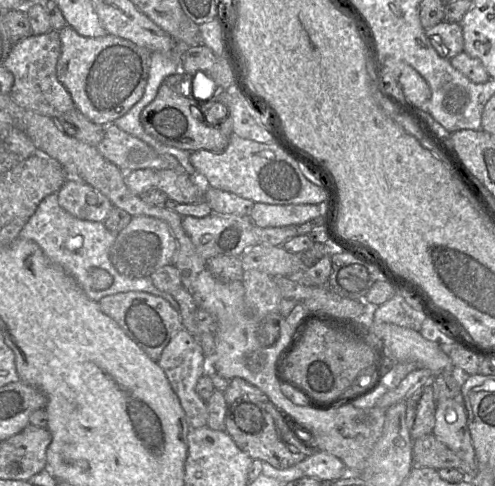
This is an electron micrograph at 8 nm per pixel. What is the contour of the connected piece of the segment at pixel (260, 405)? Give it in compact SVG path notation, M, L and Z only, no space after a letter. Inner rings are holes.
M235 377L229 381L223 394L227 404L225 431L252 460L259 459L277 469L287 469L316 450L312 445L312 439L309 442L309 438L305 436L308 430L287 417L254 385Z

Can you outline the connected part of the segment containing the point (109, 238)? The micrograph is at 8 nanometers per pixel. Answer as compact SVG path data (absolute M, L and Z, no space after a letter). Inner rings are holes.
M52 193L40 202L34 214L20 231L18 238L35 242L42 249L43 253L70 275L93 301L98 302L105 296L117 293L140 291L165 299L174 309L179 311L179 304L174 297L158 290L153 285L150 277L129 278L121 275L114 268L109 254L116 235L116 233L109 231L105 227L104 222L85 221L72 216L60 207L57 193ZM94 268L104 269L111 274L113 283L109 288L104 290L95 290L93 288L90 274Z

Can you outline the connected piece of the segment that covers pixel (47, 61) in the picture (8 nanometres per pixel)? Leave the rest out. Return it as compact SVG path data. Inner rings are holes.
M51 30L41 35L31 35L16 42L4 62L4 67L14 76L10 92L13 101L20 107L56 119L75 108L75 104L57 77L57 63L61 55L59 31Z

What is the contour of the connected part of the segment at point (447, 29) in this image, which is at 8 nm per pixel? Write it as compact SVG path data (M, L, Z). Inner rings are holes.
M442 20L425 29L425 35L440 57L450 60L463 51L463 33L460 23Z

